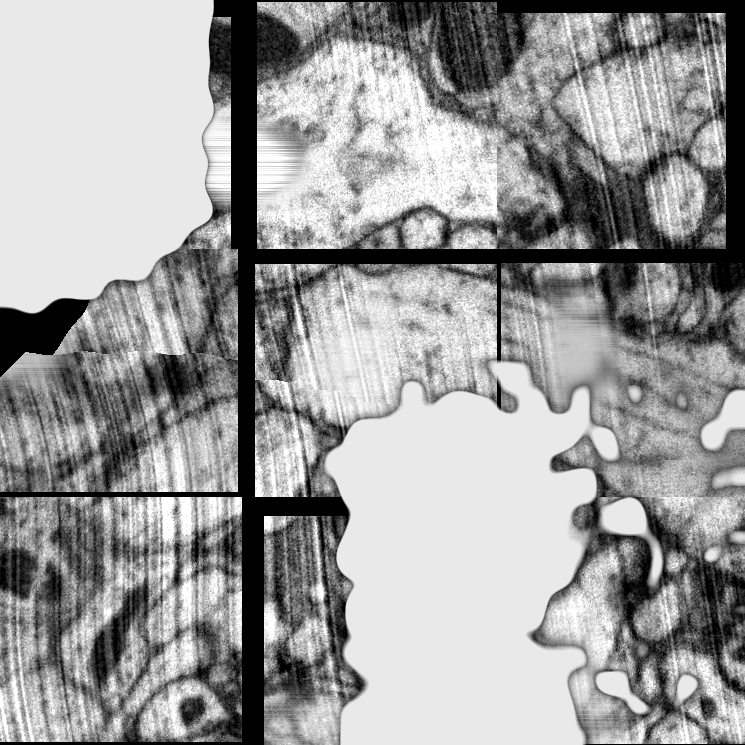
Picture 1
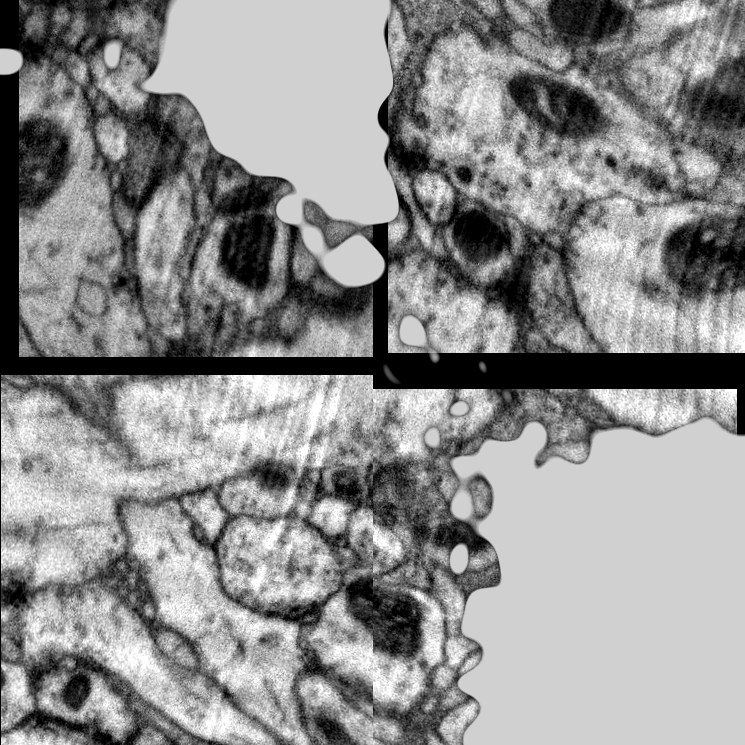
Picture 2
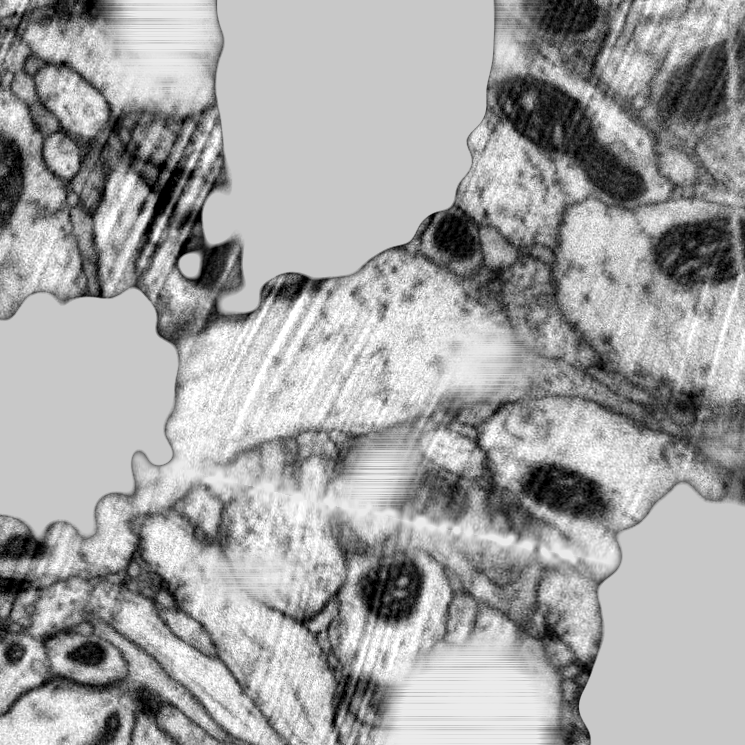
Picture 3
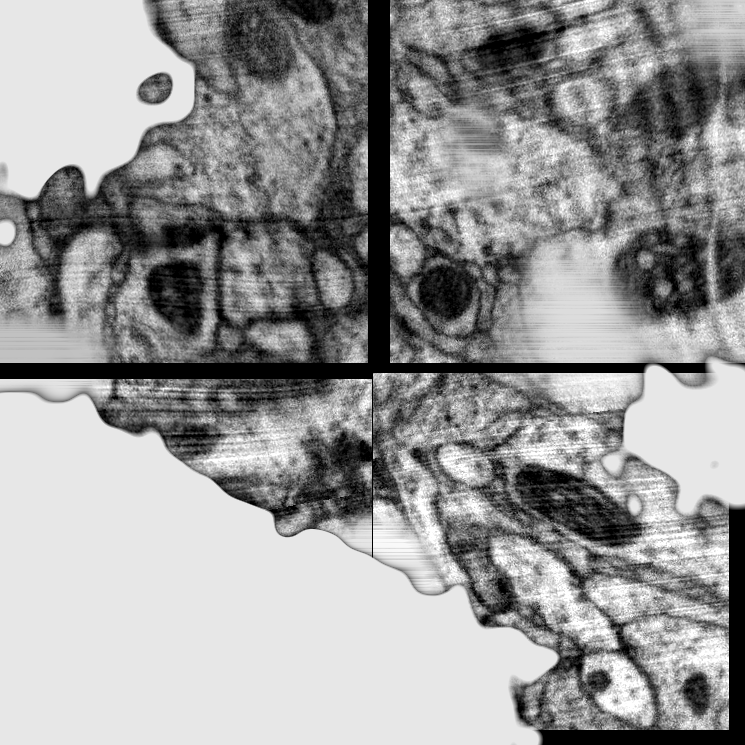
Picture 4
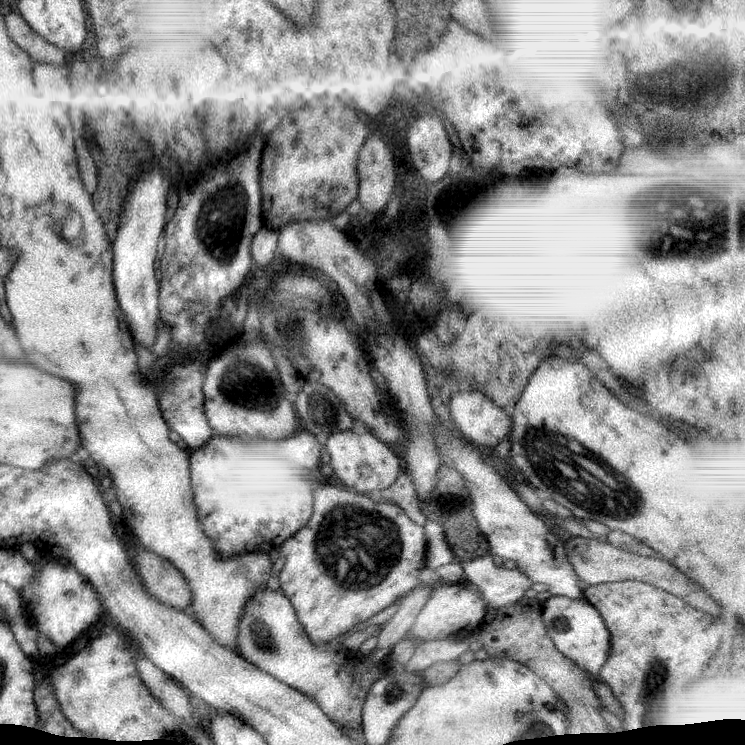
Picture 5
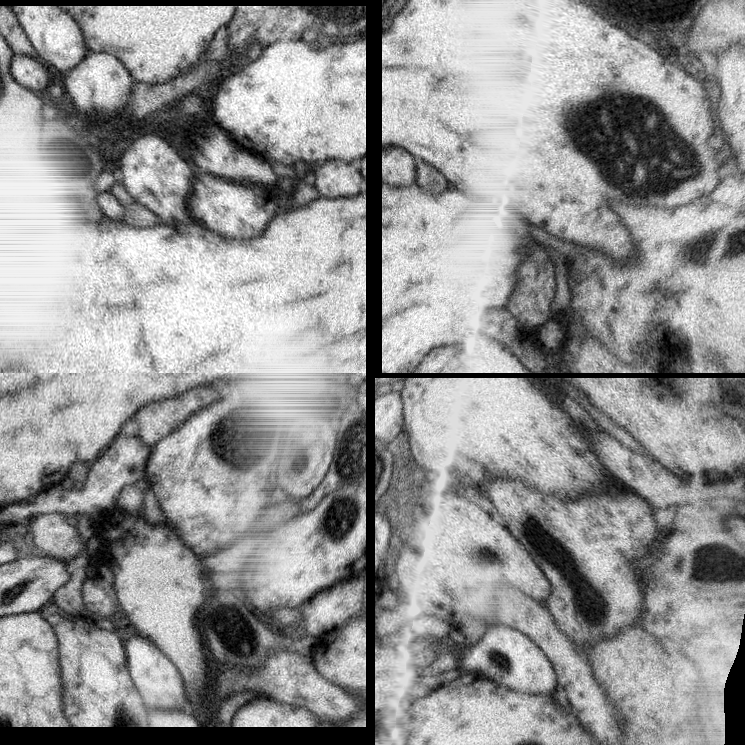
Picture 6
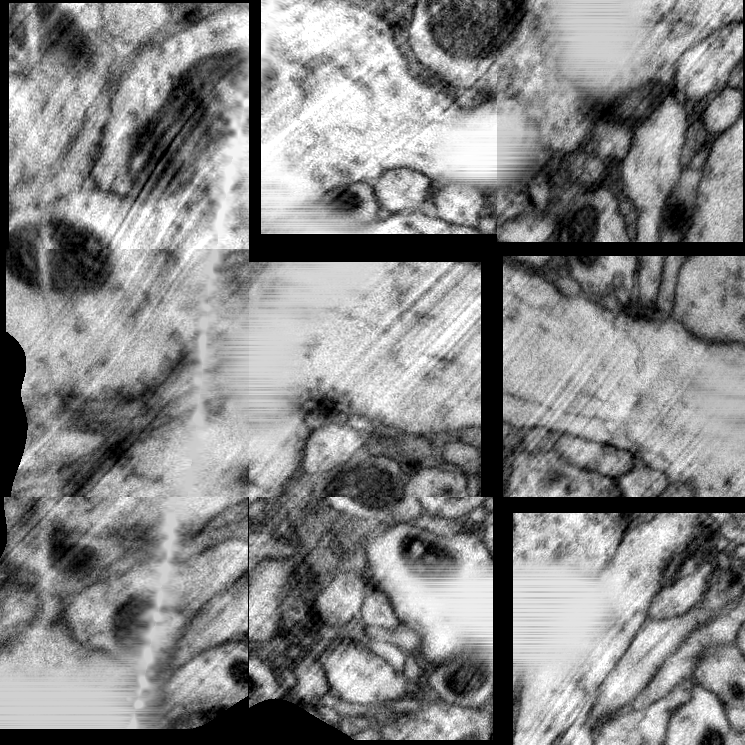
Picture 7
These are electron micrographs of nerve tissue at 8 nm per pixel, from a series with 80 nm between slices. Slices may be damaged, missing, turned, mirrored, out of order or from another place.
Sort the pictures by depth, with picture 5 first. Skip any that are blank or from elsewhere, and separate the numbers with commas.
5, 4, 2, 3, 7, 1, 6

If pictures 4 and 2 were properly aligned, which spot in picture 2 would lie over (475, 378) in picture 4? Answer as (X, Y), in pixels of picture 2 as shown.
(525, 395)

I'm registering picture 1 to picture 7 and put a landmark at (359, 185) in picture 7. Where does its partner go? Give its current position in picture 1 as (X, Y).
(384, 229)

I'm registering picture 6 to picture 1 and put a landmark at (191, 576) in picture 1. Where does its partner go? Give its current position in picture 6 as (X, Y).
(494, 519)

